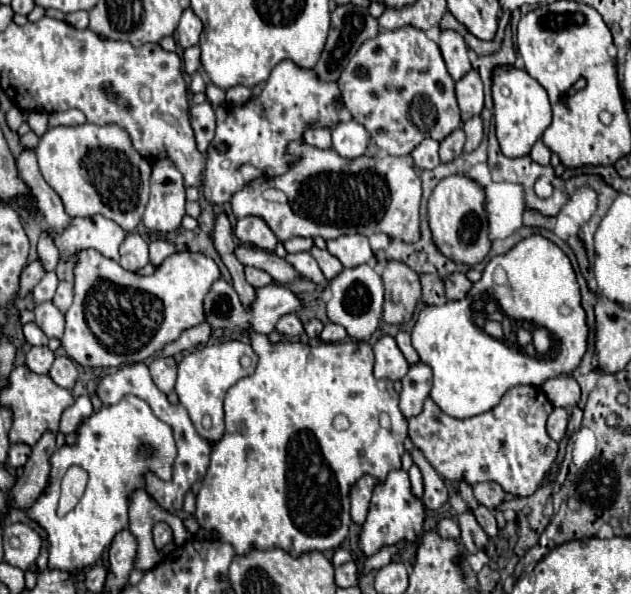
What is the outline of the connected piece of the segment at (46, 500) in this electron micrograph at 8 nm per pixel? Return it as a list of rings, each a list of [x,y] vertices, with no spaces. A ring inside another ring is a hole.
[[[125,395],[115,405],[103,405],[77,427],[75,445],[63,445],[51,457],[51,479],[47,491],[25,511],[39,527],[47,531],[49,569],[73,571],[77,567],[91,567],[111,545],[111,539],[129,527],[129,497],[137,489],[145,489],[145,475],[153,473],[163,481],[173,475],[173,461],[177,455],[173,431],[159,421],[151,407],[135,397]],[[149,447],[151,453],[141,451]],[[71,465],[79,465],[89,473],[87,489],[79,503],[65,515],[57,517],[59,483]]]

